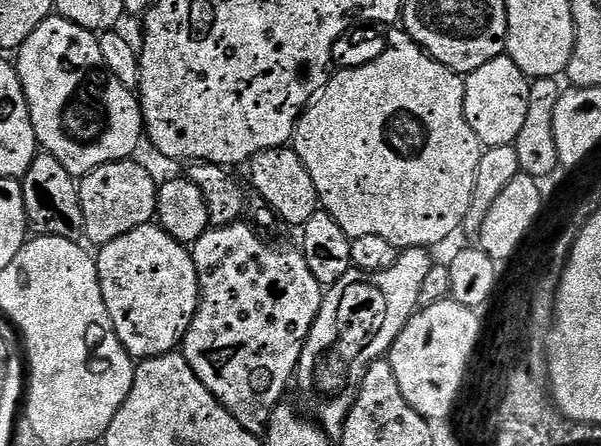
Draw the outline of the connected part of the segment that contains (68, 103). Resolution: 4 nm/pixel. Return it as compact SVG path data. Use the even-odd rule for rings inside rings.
M51 16L46 18L40 24L40 28L36 28L36 32L32 32L32 36L28 36L28 40L24 40L24 44L19 46L16 51L16 65L18 75L20 76L20 84L24 88L24 96L30 109L32 128L38 137L38 145L45 153L56 156L56 160L60 160L60 164L64 164L64 168L68 168L68 172L75 176L90 174L93 170L100 168L104 164L127 161L133 155L130 153L137 148L138 141L143 141L144 138L142 104L138 100L138 95L131 87L120 84L120 80L116 80L116 76L112 76L112 72L108 72L108 68L104 64L104 56L100 56L98 39L99 35L95 31L85 30L80 24L76 24L67 18Z

